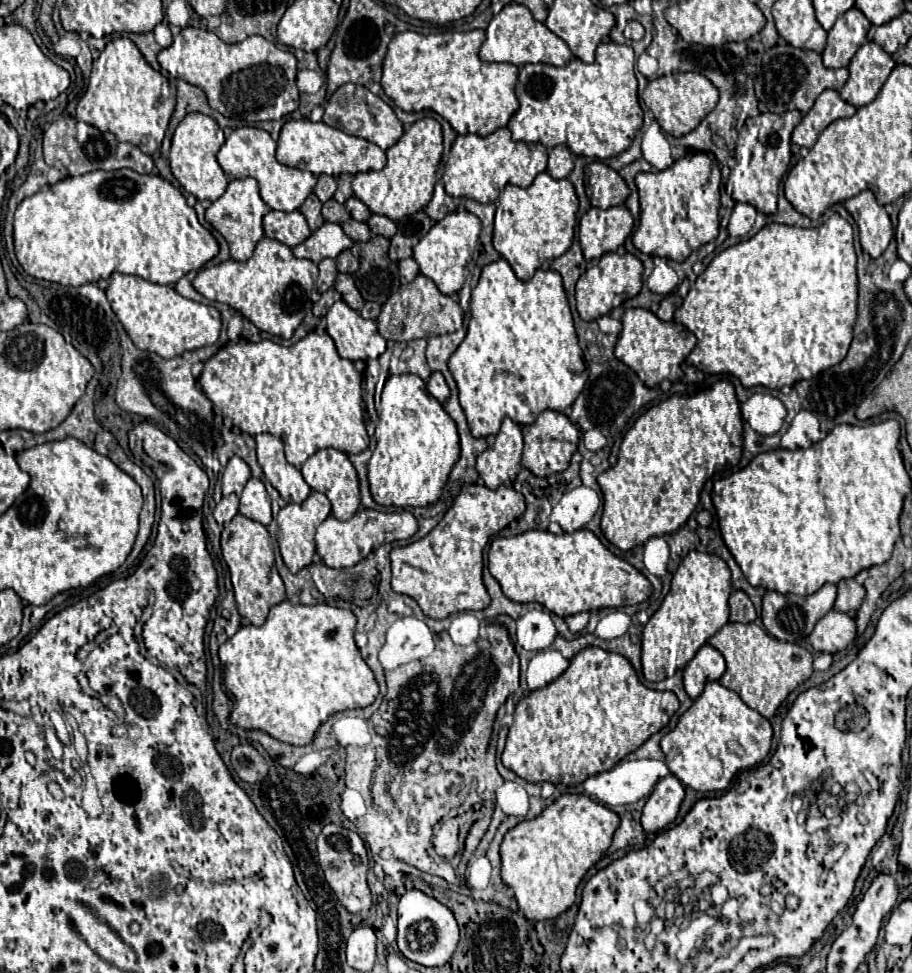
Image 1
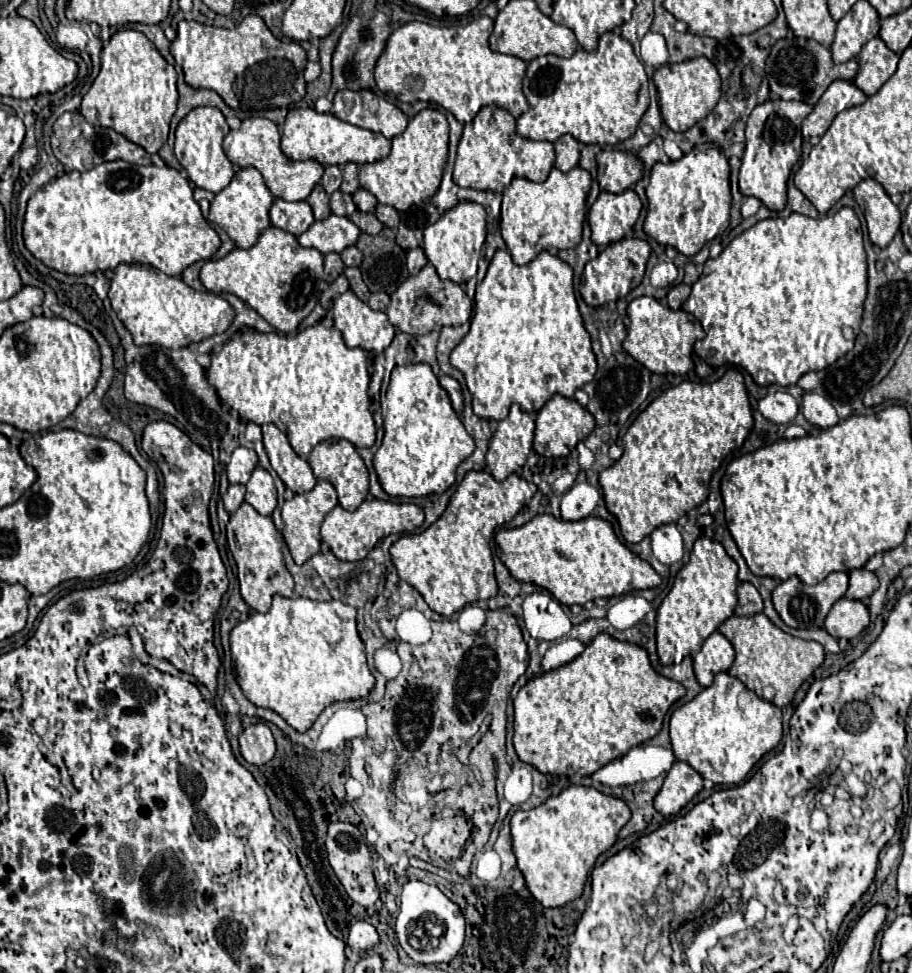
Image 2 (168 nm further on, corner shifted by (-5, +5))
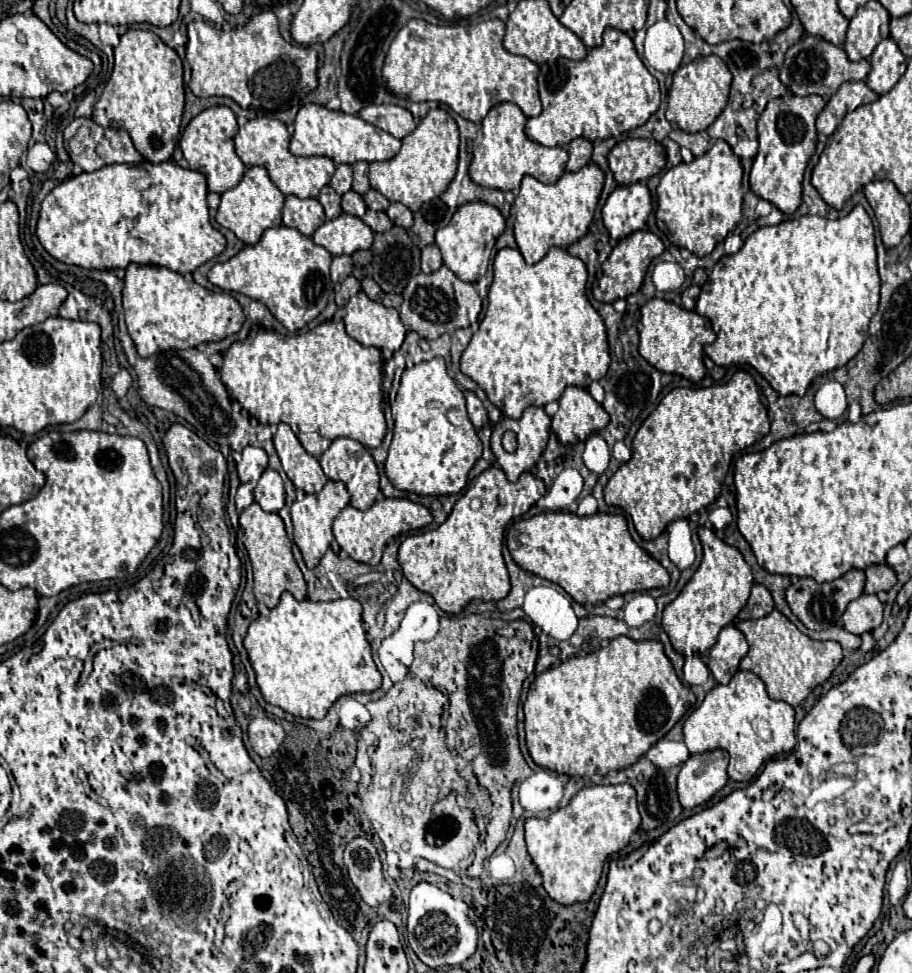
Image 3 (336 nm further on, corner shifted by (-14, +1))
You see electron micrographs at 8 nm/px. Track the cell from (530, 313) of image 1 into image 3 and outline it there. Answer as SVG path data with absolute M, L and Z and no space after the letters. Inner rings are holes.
M502 248L496 258L494 258L494 282L488 290L488 310L484 320L480 322L478 332L472 336L466 352L462 352L462 360L460 360L460 370L462 374L470 376L488 396L488 400L508 418L518 420L524 412L524 408L532 406L546 406L548 402L554 402L562 396L562 392L568 386L578 386L578 388L588 388L590 382L600 380L606 374L606 368L610 366L610 354L608 354L608 342L606 342L606 330L604 330L604 322L600 318L600 314L590 306L588 298L586 298L586 266L580 258L570 256L566 250L562 248L550 248L550 252L536 264L528 266L522 258L522 254L516 248Z

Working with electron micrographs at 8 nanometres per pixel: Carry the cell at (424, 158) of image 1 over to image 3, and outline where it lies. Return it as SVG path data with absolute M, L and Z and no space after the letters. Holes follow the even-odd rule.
M430 110L418 128L401 140L400 152L386 162L370 164L370 186L384 194L390 202L406 204L412 212L432 198L438 198L452 182L458 166L458 126L446 110Z

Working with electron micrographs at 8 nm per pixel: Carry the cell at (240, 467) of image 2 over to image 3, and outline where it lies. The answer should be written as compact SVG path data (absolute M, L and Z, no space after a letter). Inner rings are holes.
M246 446L242 450L242 460L238 464L238 478L240 482L252 482L256 484L258 478L262 476L262 472L268 466L268 456L262 448L254 448L254 446Z

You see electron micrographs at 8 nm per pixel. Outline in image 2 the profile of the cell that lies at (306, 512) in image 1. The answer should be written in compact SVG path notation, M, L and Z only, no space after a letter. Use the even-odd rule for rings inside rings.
M317 480L315 488L311 492L305 494L295 494L291 500L287 500L281 508L283 514L283 538L291 550L291 556L297 564L303 564L305 560L309 560L313 554L319 552L321 546L321 536L319 536L319 528L323 518L337 506L337 494L331 482L327 480Z

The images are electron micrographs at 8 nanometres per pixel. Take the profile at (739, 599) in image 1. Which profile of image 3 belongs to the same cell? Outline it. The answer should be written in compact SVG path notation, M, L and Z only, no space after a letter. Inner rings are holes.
M754 584L752 586L752 594L748 604L742 608L742 612L738 614L740 620L750 620L750 618L764 618L766 614L770 614L774 610L774 600L770 596L770 592L762 586L762 584Z

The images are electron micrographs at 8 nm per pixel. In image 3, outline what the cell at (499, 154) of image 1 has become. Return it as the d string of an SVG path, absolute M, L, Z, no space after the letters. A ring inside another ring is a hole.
M512 102L498 104L488 112L488 116L481 122L470 160L470 178L474 184L484 188L496 188L502 192L514 192L520 188L522 176L526 174L534 176L544 184L554 184L564 174L568 152L564 148L546 148L538 142L532 142L524 134L524 124L526 116Z

